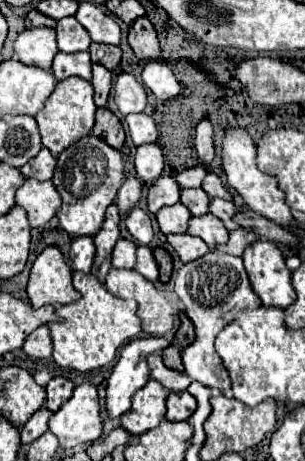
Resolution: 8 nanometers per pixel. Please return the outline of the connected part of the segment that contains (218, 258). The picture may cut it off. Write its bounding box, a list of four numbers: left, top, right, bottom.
[175,251,261,391]

